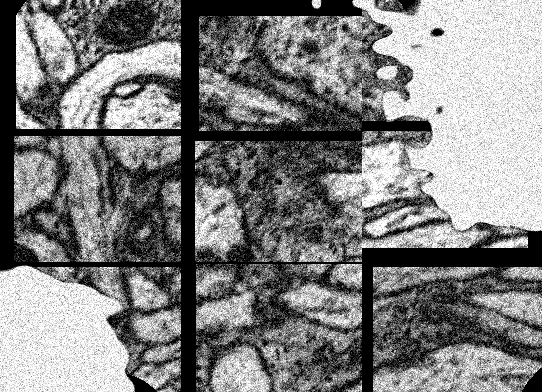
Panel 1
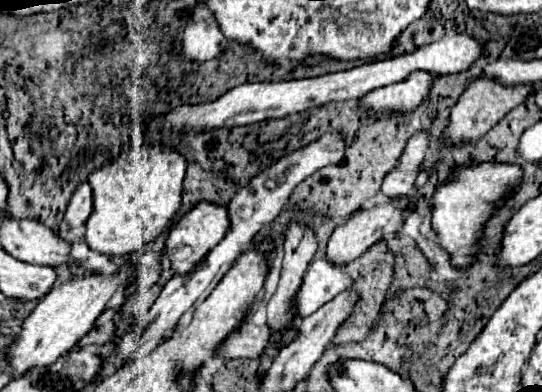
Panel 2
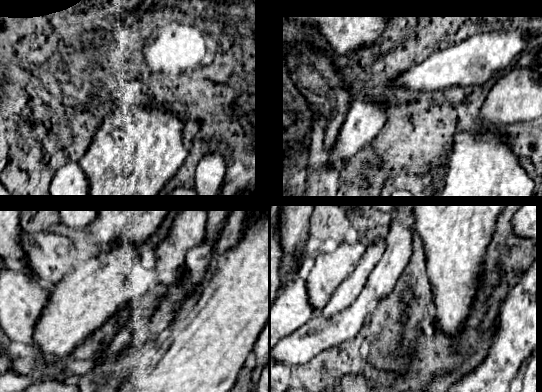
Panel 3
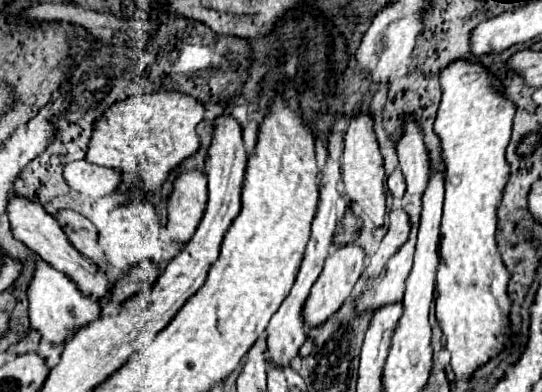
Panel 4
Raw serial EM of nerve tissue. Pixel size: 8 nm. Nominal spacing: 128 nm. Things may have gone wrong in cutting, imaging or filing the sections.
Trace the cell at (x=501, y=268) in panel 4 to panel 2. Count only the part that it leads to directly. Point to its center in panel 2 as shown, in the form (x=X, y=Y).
(x=461, y=207)

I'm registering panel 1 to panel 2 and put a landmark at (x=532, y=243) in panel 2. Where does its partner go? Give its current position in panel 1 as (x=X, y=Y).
(x=466, y=385)

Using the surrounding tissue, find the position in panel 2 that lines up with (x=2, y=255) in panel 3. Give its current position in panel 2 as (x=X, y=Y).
(x=10, y=252)

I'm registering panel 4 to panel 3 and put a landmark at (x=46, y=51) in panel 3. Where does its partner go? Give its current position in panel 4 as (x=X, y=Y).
(x=64, y=54)

